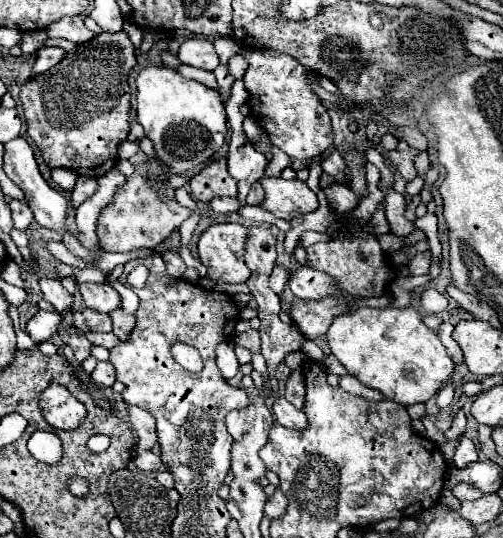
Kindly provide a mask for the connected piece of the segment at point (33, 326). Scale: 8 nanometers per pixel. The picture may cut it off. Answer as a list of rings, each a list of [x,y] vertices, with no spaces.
[[[37,311],[37,315],[27,321],[25,333],[27,333],[35,343],[47,341],[47,339],[51,339],[51,337],[57,333],[59,319],[61,319],[61,315],[55,313],[55,311]]]

